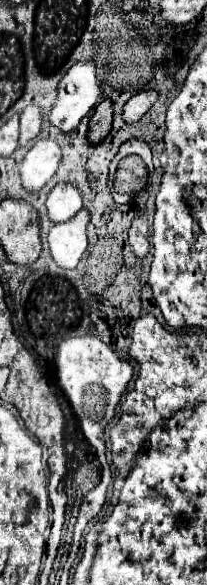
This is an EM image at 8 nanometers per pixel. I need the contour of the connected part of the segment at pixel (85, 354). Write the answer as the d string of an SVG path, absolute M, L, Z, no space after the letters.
M86 333L82 337L68 337L58 345L56 377L58 385L72 403L84 437L96 449L96 453L104 453L104 429L112 421L120 395L124 393L132 377L130 363L120 359L114 349L98 339L94 333Z

